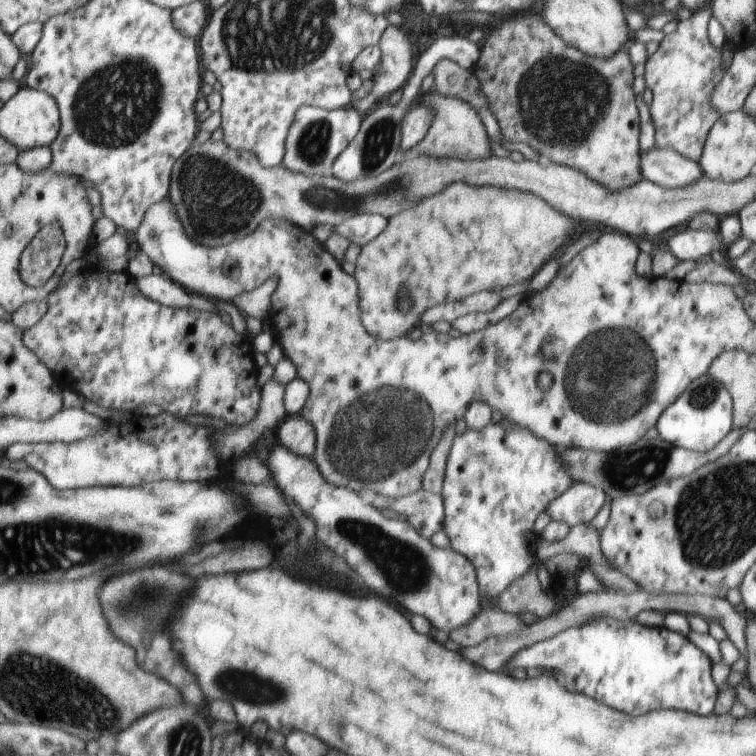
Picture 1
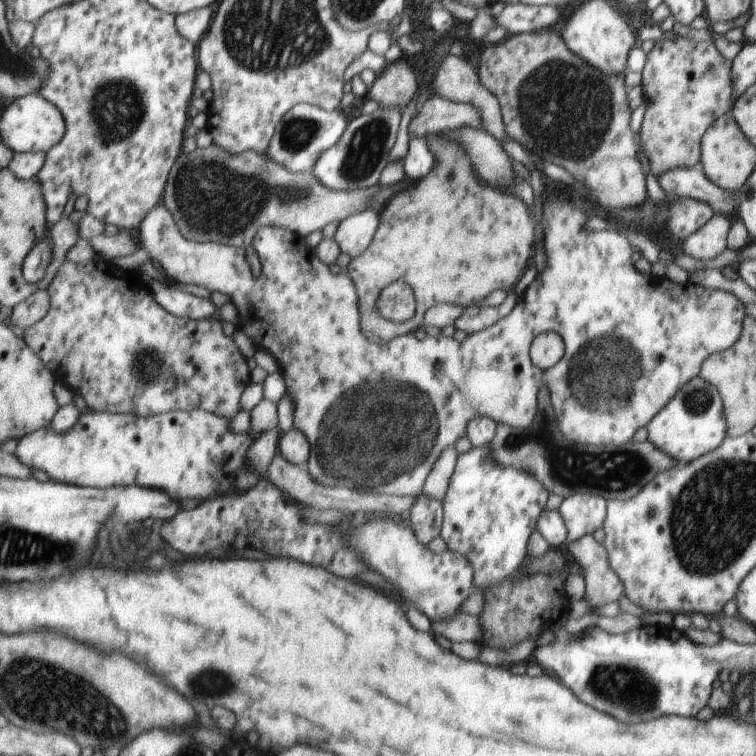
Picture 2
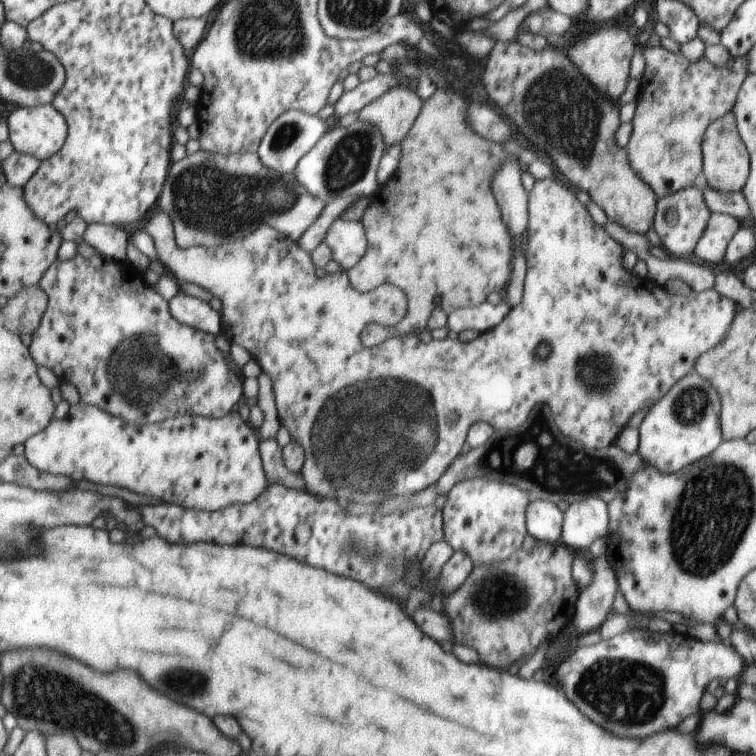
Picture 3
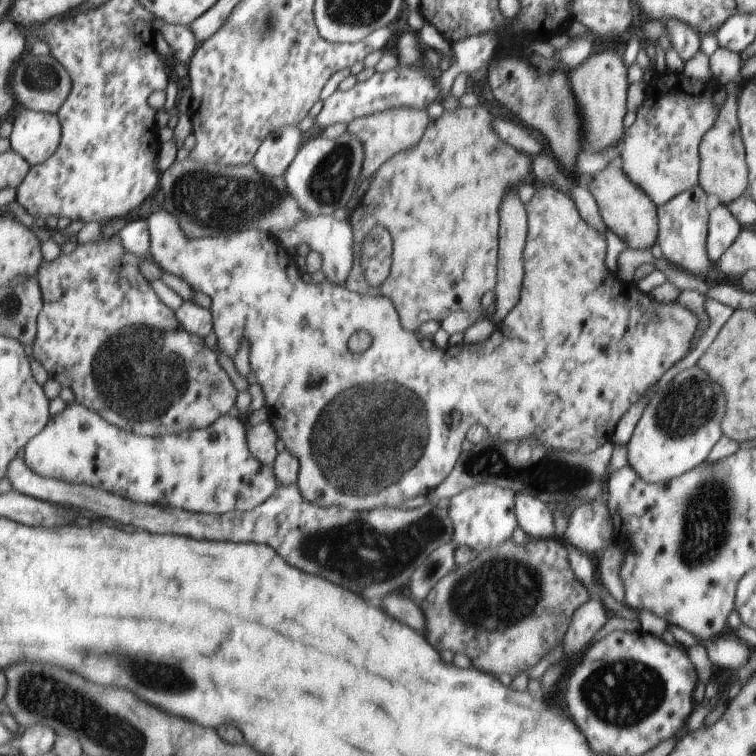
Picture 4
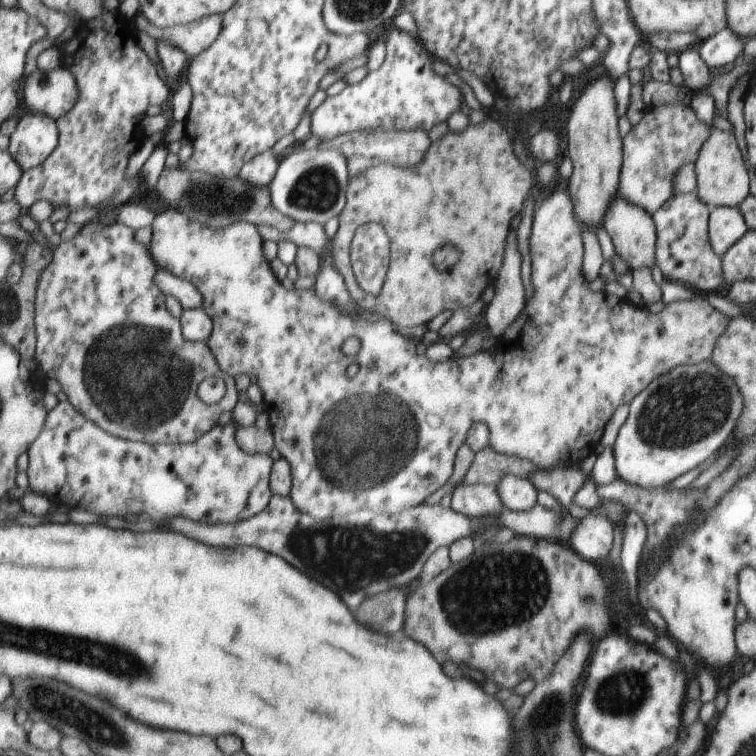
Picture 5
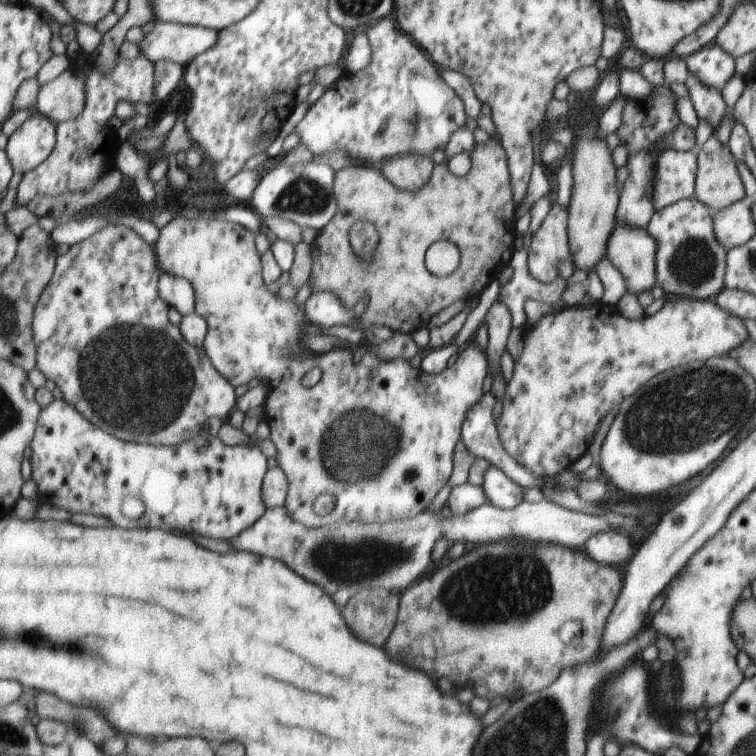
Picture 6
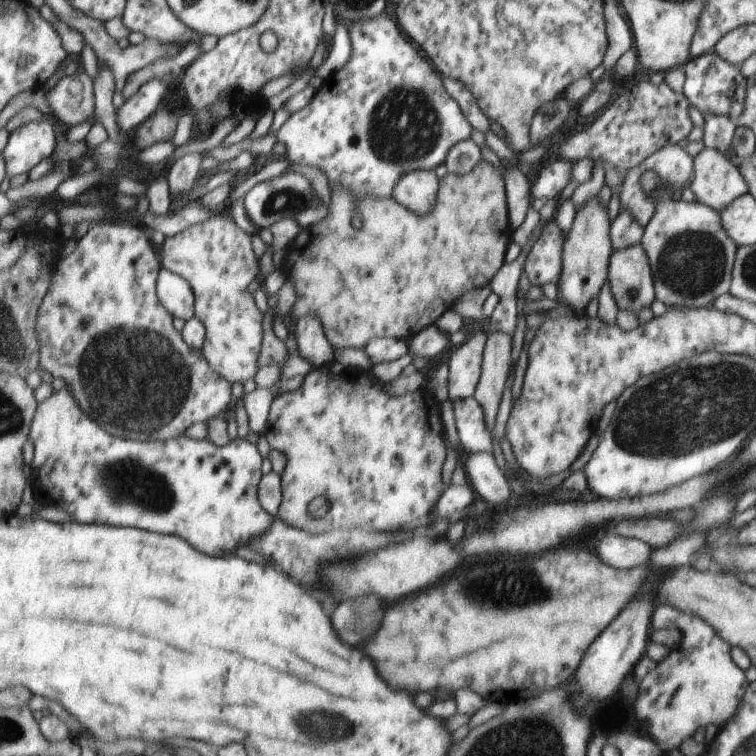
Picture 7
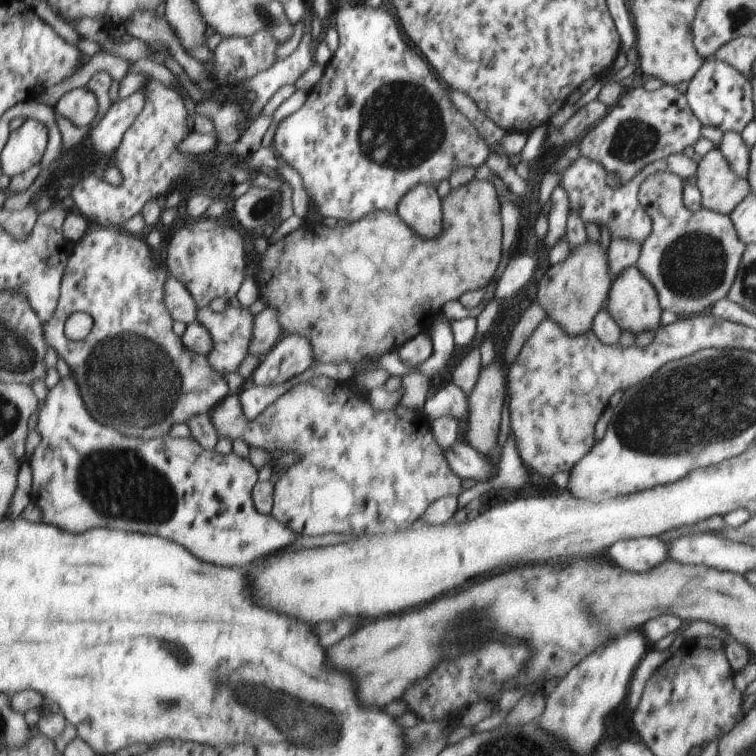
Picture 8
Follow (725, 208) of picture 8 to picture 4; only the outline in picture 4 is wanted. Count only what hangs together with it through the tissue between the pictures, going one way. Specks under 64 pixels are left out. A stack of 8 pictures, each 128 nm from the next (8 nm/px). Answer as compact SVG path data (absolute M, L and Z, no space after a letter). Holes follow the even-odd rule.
M738 75L734 81L728 82L725 86L727 89L727 100L724 107L719 112L720 118L713 128L704 136L700 144L700 183L698 186L713 197L716 203L729 205L733 201L741 198L744 190L748 188L748 169L746 166L748 157L744 156L744 145L740 136L740 117L737 113L739 105L736 98L736 87L738 83L744 80Z

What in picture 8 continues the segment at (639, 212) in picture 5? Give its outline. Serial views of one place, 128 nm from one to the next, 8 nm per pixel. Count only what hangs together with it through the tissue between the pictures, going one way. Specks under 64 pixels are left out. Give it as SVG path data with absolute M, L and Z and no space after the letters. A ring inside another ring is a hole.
M635 265L627 269L620 277L614 279L613 290L608 302L608 312L616 321L621 330L632 332L635 336L651 331L656 334L662 325L660 314L663 311L660 303L660 293L646 276L642 276L640 269Z

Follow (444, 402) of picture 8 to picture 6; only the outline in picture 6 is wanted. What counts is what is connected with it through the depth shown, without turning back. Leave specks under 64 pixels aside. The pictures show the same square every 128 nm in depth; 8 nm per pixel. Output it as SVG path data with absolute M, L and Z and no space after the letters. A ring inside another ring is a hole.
M486 389L481 399L468 410L465 416L464 423L461 424L461 439L468 449L468 452L478 459L487 460L493 464L497 469L500 469L510 480L516 482L519 487L524 488L540 488L541 480L546 477L540 477L533 472L525 469L517 460L514 460L507 452L499 441L499 434L495 425L494 418L492 417L492 410L496 404L496 391Z

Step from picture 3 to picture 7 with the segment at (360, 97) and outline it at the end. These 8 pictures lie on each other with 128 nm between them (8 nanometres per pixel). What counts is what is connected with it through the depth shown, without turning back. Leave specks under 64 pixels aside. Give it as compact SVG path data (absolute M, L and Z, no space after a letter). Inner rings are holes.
M381 12L380 15L375 16L373 20L359 20L354 21L349 25L348 34L351 40L350 58L346 64L333 72L329 80L326 80L322 85L322 91L314 93L312 100L294 114L291 114L288 119L282 124L277 131L277 142L282 142L286 146L285 156L290 160L291 164L300 164L300 166L316 166L320 168L328 178L328 186L331 191L337 189L346 189L358 199L363 197L373 197L374 199L388 199L392 196L398 182L415 170L434 171L440 164L445 164L448 152L459 142L468 140L472 134L472 126L468 124L468 120L464 118L464 114L460 112L458 104L448 96L448 92L442 86L440 76L432 70L432 66L428 64L426 58L420 56L418 48L402 36L400 28L394 24L394 20L388 16L390 12Z

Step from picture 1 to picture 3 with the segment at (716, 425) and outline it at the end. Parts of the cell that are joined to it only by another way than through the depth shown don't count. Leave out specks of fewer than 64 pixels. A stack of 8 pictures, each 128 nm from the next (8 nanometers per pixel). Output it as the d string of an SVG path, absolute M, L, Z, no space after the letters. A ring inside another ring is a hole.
M695 370L684 375L666 395L650 406L641 421L640 444L637 452L646 466L651 465L666 475L681 472L698 460L717 451L720 434L720 396L712 383Z

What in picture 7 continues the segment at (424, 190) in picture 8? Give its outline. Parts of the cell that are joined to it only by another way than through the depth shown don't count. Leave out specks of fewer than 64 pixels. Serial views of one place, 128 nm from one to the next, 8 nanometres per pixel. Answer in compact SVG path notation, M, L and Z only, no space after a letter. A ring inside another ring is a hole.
M415 170L400 180L392 194L398 204L417 215L426 215L434 210L439 179L435 171Z

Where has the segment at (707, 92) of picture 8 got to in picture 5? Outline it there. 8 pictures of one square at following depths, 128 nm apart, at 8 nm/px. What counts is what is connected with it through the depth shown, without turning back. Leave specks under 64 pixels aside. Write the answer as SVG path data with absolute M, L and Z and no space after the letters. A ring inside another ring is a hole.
M726 28L717 35L701 41L697 47L698 54L707 62L712 72L732 67L736 57L743 54L744 44L739 37Z

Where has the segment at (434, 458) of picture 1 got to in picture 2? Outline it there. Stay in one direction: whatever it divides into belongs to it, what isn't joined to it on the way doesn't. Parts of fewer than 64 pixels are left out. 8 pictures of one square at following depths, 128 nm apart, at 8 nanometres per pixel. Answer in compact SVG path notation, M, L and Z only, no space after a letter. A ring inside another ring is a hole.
M452 446L442 450L438 460L434 462L432 470L426 476L424 492L428 498L442 502L446 496L455 466L457 463L457 452Z

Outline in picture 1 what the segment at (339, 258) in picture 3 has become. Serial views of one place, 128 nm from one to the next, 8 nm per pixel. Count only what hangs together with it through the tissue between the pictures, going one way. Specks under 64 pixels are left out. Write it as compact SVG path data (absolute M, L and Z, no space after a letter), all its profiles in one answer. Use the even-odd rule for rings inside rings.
M376 213L352 214L336 228L336 234L342 235L349 243L362 246L380 236L387 224L386 217Z

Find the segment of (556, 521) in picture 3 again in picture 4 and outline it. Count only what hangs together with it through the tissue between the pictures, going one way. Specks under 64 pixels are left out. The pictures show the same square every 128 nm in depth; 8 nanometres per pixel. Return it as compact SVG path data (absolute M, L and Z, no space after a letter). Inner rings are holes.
M515 493L518 524L526 536L540 539L554 535L551 508L547 503L526 493Z

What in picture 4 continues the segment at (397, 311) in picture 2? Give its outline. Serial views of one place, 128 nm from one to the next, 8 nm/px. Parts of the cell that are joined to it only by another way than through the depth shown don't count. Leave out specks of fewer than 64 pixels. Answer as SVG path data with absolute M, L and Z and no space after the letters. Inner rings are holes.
M539 185L527 206L529 209L529 240L525 250L527 275L520 304L509 312L500 325L496 326L489 339L471 345L447 345L442 350L437 346L433 346L430 350L422 348L421 337L416 332L404 330L397 309L389 298L355 293L345 285L335 285L328 280L321 283L304 282L296 270L295 262L280 262L280 248L276 240L260 229L246 229L240 231L240 234L236 232L232 238L224 238L224 236L186 238L178 220L170 212L158 210L148 218L152 241L151 257L156 260L161 269L187 282L194 292L203 292L210 297L213 330L220 353L226 354L233 360L240 346L240 338L248 338L251 345L249 364L256 376L256 382L264 392L264 406L267 409L268 420L275 428L278 438L285 444L285 448L300 461L300 475L296 485L301 489L301 495L307 501L322 508L342 505L343 500L346 500L346 508L358 508L358 496L370 496L370 500L374 500L374 504L380 504L380 507L398 508L402 502L428 495L440 483L445 482L460 461L462 441L469 428L475 424L481 424L487 429L488 434L506 442L528 439L528 434L530 437L536 436L540 443L548 442L546 438L550 428L550 444L544 446L561 451L593 453L603 444L612 442L610 440L612 428L616 428L622 414L640 400L646 388L656 384L662 374L682 360L690 350L699 322L698 317L675 302L668 304L654 302L654 299L636 288L634 280L623 282L614 272L606 270L604 266L606 239L580 218L574 202L568 198L568 195L554 187ZM620 310L622 314L628 316L628 320L632 316L630 322L634 324L634 328L628 330L630 336L626 334L628 320L624 316L618 316ZM356 330L366 330L372 338L372 343L360 354L349 351L348 342Z

